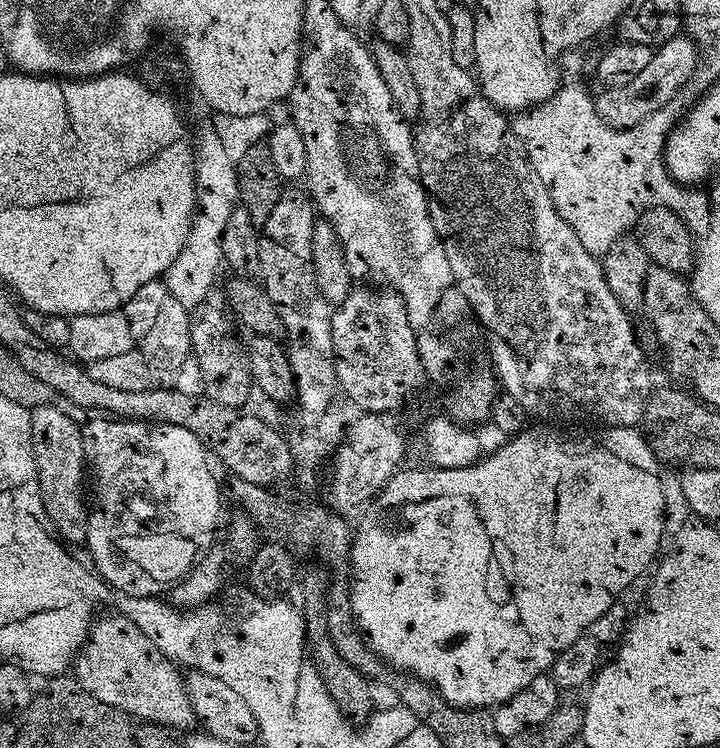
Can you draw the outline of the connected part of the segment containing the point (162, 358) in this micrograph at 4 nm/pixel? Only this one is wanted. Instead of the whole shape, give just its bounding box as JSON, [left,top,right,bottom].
[87,299,194,390]

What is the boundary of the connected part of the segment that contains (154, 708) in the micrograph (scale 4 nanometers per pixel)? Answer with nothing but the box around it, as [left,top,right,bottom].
[75,615,197,730]

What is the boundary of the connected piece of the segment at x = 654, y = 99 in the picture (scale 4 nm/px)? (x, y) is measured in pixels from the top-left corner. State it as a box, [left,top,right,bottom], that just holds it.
[594,34,698,128]

